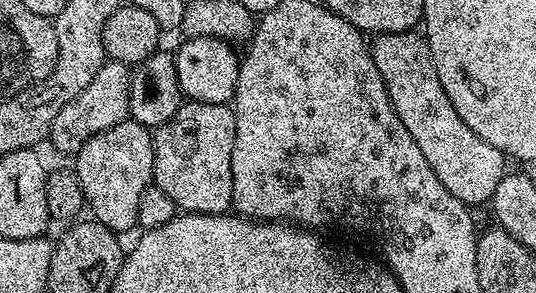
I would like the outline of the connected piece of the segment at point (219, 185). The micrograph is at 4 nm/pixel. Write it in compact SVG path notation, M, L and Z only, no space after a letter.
M189 100L182 103L180 110L167 121L162 128L153 132L153 183L159 186L159 190L164 190L171 197L171 202L182 213L198 212L199 214L211 214L220 216L228 213L233 207L233 183L231 182L231 150L235 146L235 114L229 104L208 104L198 100Z

